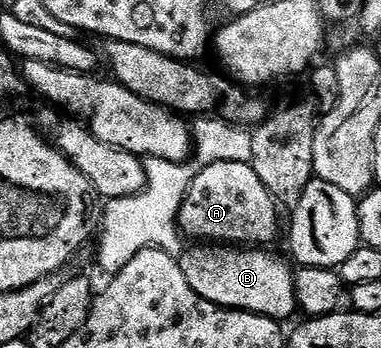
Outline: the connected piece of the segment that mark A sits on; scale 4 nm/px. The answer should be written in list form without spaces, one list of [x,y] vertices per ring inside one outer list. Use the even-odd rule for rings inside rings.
[[[215,163],[204,166],[191,183],[181,204],[179,229],[201,243],[268,245],[277,235],[271,229],[271,207],[272,197],[252,164]]]

